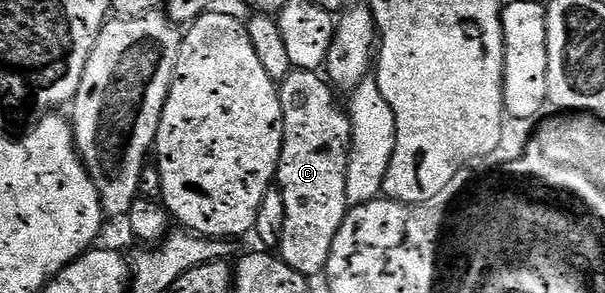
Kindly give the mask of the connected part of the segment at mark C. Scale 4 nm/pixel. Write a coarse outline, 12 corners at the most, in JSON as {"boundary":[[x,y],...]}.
{"boundary":[[320,72],[278,84],[277,254],[322,276],[349,210],[351,120]]}

